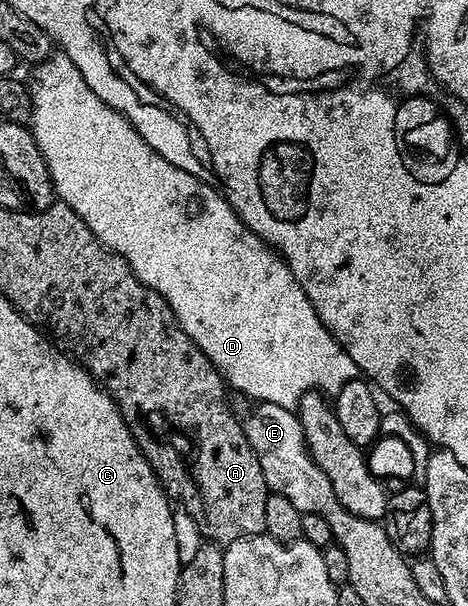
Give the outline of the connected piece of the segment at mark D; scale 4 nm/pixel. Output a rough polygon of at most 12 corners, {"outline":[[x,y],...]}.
{"outline":[[68,56],[30,127],[70,206],[252,402],[357,379],[284,257]]}

